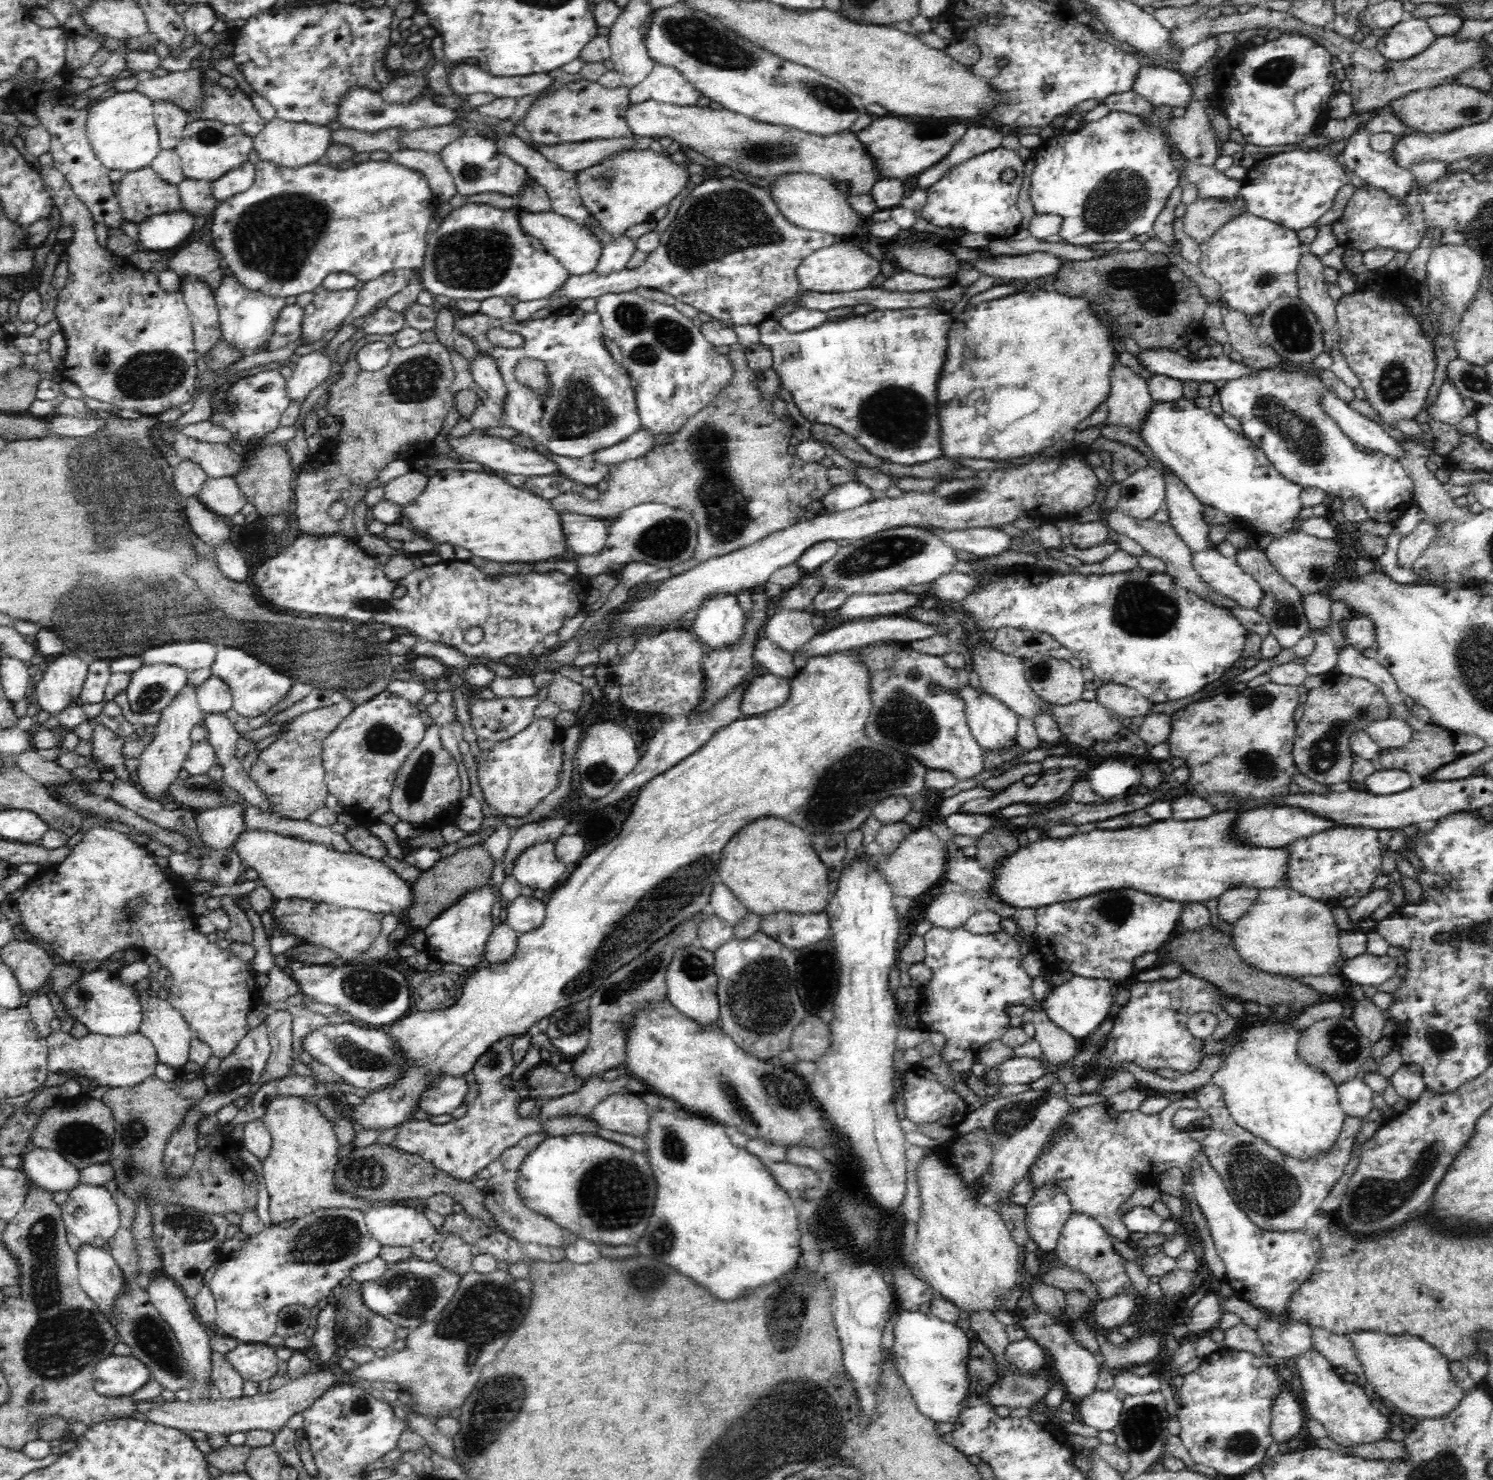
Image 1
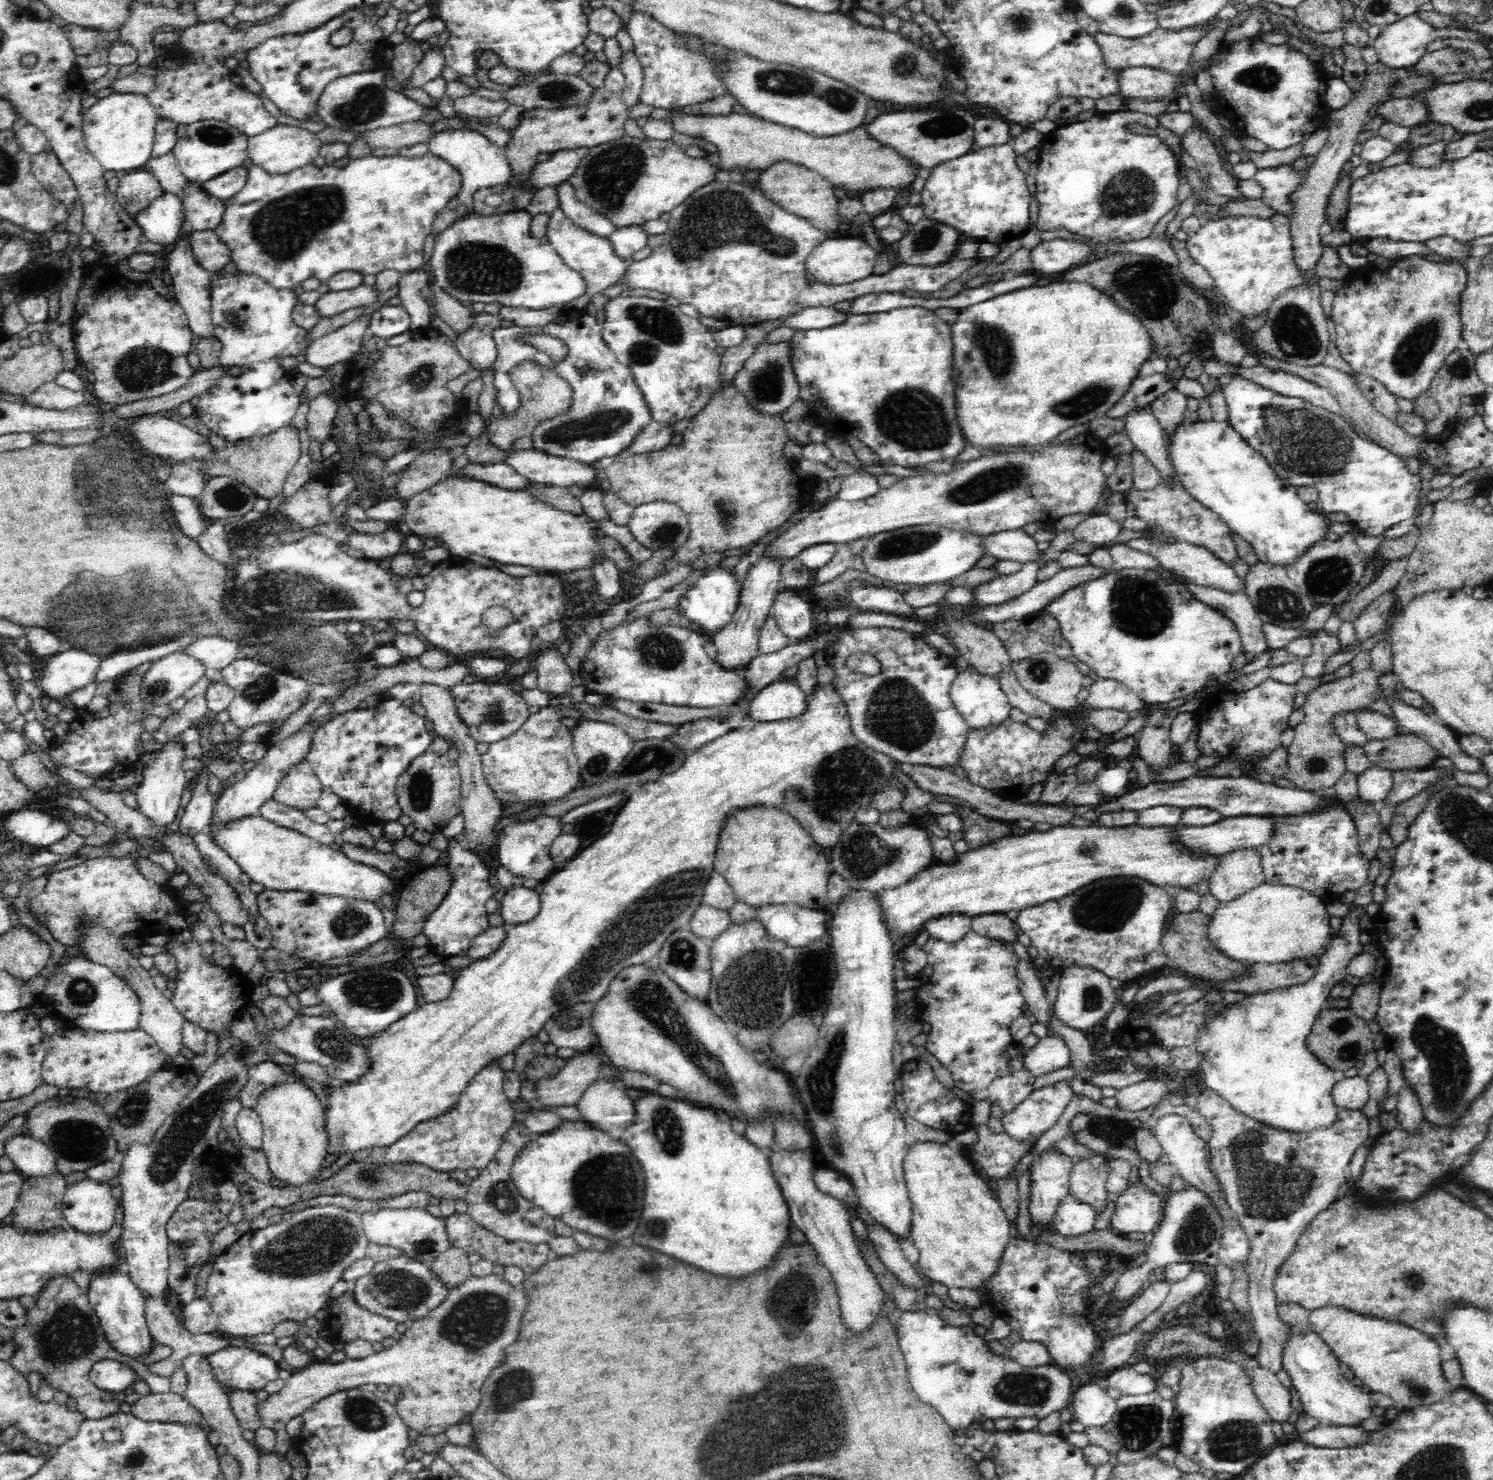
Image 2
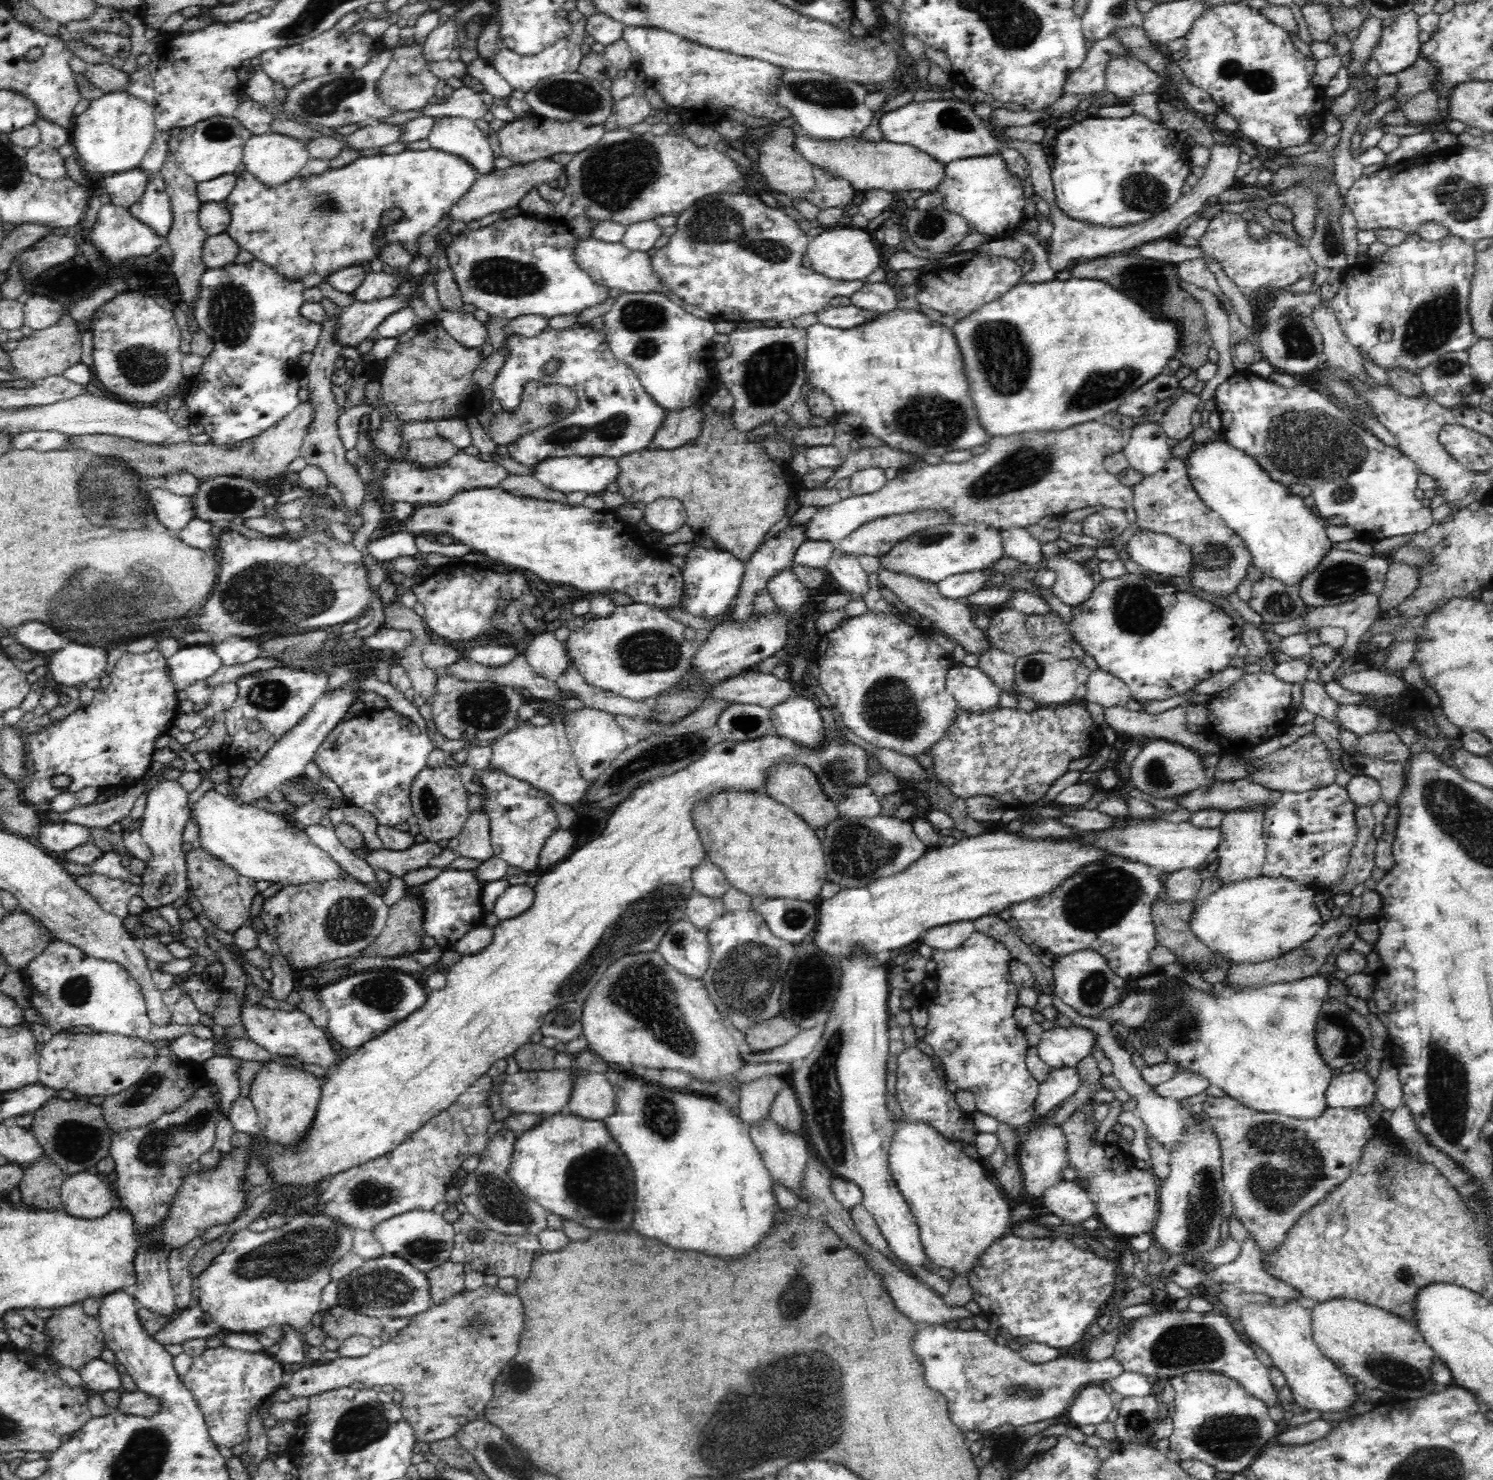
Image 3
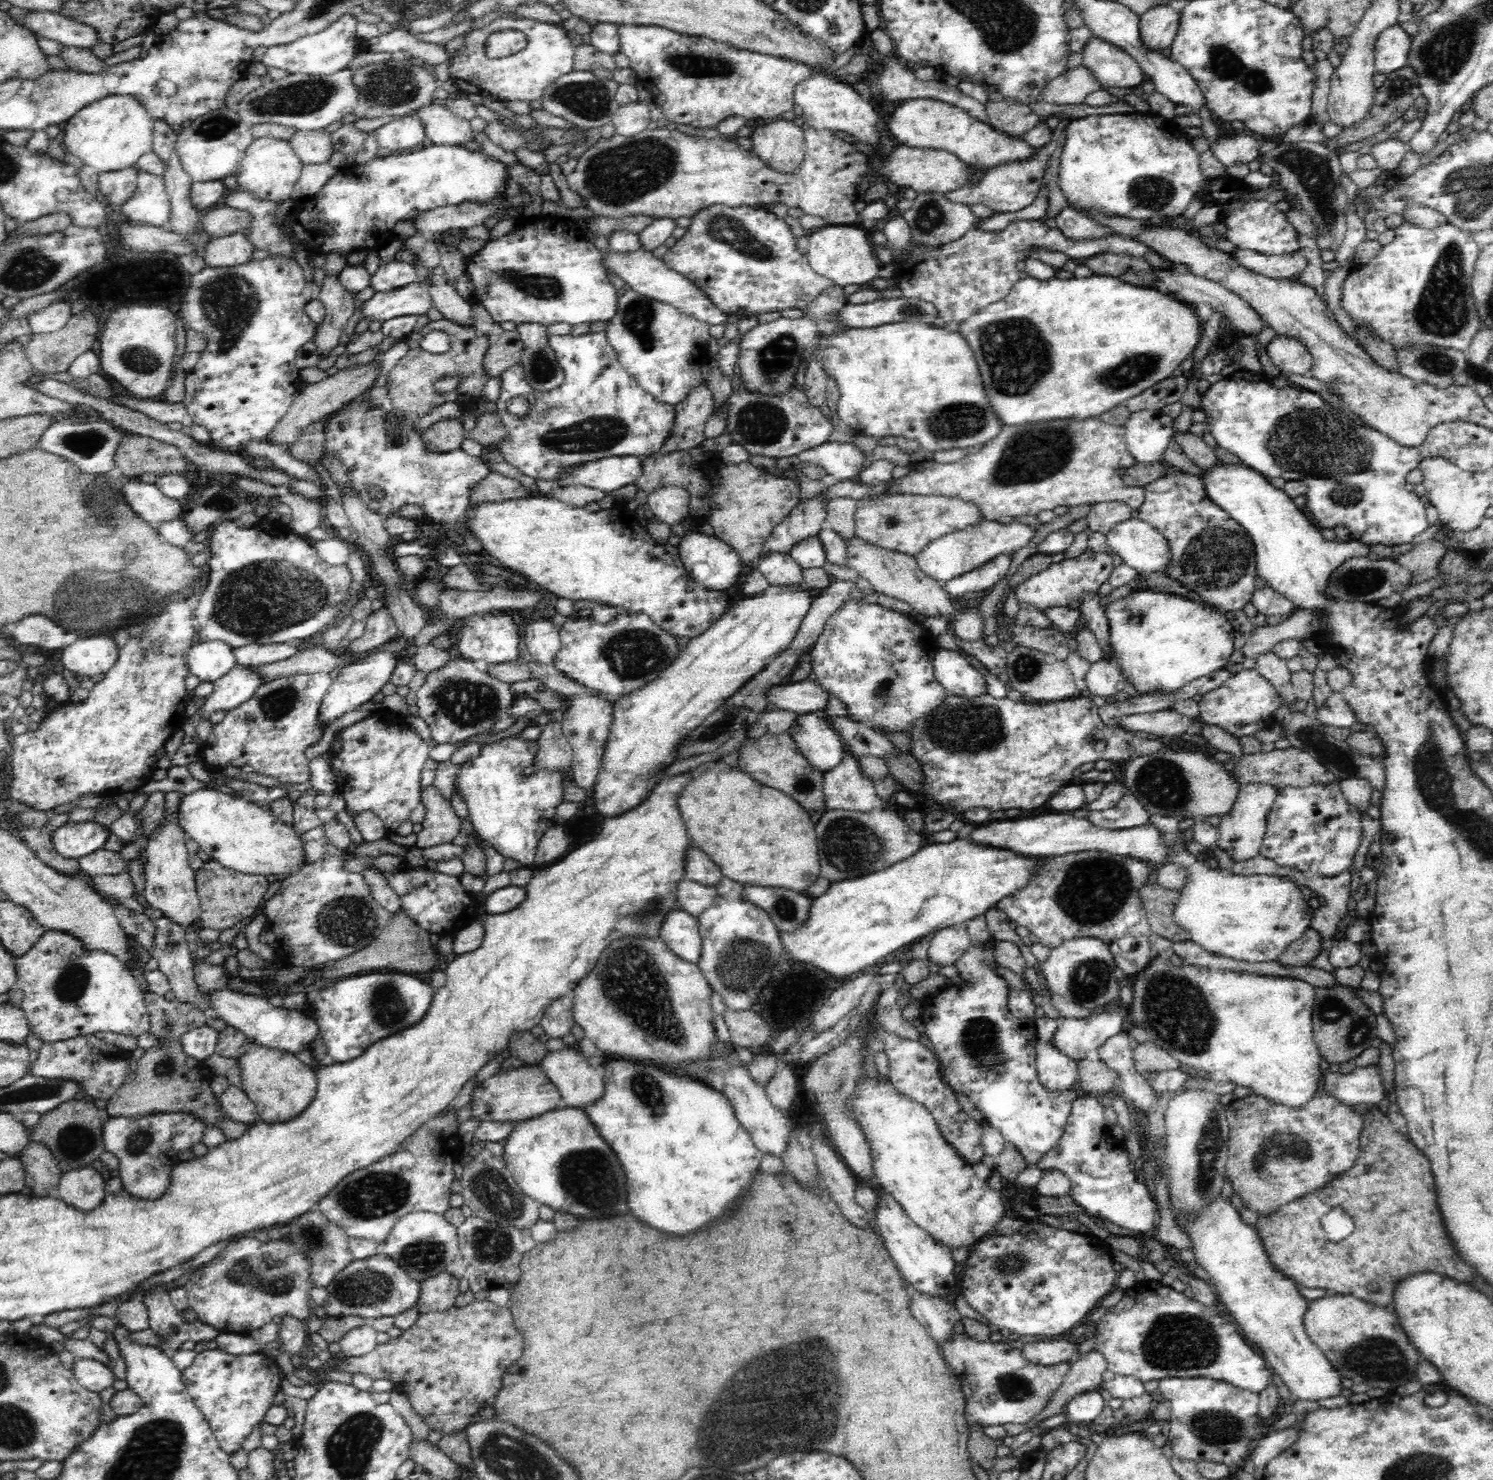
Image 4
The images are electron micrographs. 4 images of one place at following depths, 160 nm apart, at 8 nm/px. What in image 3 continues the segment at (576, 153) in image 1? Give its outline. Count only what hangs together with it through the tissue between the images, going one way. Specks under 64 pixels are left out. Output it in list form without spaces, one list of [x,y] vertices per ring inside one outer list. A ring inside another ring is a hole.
[[[538,158],[525,165],[513,165],[505,169],[495,169],[493,173],[482,175],[474,182],[468,194],[464,194],[460,200],[448,210],[451,222],[463,220],[466,224],[471,220],[512,208],[531,192],[531,189],[548,184],[553,180],[558,181],[560,175],[565,172],[565,165],[554,162],[550,158]]]

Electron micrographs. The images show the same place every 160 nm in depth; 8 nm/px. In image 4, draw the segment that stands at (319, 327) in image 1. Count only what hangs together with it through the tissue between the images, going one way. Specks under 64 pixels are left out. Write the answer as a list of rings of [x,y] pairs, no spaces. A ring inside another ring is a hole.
[[[394,259],[387,264],[380,263],[376,273],[371,276],[369,285],[375,292],[388,292],[418,281],[414,264]]]

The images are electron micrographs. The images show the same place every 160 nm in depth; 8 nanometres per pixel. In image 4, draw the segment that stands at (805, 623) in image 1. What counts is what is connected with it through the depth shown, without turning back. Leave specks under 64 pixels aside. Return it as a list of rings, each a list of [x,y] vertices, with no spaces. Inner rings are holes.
[[[770,554],[760,558],[756,566],[766,577],[769,587],[800,587],[803,584],[803,569],[790,554]]]

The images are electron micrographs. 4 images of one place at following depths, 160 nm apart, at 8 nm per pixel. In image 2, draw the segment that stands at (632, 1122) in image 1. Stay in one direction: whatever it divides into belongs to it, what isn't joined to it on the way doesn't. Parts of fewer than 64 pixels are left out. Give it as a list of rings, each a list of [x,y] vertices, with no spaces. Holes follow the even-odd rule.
[[[612,1078],[596,1079],[576,1105],[584,1121],[606,1133],[613,1127],[626,1128],[633,1119],[630,1097]]]

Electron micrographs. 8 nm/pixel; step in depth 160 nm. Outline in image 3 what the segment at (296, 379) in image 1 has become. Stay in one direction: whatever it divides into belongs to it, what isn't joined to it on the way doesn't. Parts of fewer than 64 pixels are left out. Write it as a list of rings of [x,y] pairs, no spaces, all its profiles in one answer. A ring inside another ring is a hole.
[[[392,294],[382,300],[372,302],[356,302],[345,306],[339,316],[338,328],[333,336],[342,347],[355,348],[377,331],[378,326],[396,311],[408,306],[411,295]]]

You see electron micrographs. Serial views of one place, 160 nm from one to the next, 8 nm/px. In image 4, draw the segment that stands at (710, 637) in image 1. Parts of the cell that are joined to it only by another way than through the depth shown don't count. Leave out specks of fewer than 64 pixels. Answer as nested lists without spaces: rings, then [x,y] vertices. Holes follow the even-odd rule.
[[[689,532],[680,540],[679,554],[682,565],[692,575],[695,582],[702,584],[707,590],[722,591],[734,588],[734,584],[742,574],[742,562],[738,554],[718,536],[706,536],[700,532]]]

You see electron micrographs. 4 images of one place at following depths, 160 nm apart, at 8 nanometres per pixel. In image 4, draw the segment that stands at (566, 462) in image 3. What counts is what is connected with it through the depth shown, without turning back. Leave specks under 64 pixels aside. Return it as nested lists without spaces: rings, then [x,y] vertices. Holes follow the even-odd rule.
[[[606,457],[570,470],[568,474],[560,476],[556,484],[560,488],[579,484],[610,493],[622,486],[633,484],[643,472],[644,465],[641,457]]]

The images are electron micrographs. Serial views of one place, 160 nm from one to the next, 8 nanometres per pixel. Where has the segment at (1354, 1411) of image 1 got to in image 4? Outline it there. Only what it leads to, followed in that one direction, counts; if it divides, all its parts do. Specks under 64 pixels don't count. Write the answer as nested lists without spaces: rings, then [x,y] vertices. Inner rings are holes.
[[[1219,1194],[1214,1195],[1202,1209],[1204,1212],[1200,1218],[1190,1224],[1188,1236],[1194,1242],[1198,1264],[1214,1278],[1217,1298],[1242,1328],[1245,1339],[1262,1350],[1261,1355],[1268,1366],[1296,1398],[1318,1401],[1345,1394],[1342,1376],[1303,1328],[1303,1315],[1309,1300],[1301,1295],[1292,1278],[1282,1274],[1269,1261],[1256,1225],[1240,1218],[1234,1206]]]

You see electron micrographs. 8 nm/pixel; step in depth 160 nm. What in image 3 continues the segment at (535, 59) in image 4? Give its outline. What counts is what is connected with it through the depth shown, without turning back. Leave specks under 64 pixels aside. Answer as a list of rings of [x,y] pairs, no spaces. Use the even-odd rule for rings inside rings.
[[[500,35],[497,38],[496,44],[498,44],[498,50],[492,52],[492,56],[488,58],[487,62],[488,65],[492,66],[498,72],[498,75],[502,76],[503,81],[513,91],[530,92],[544,78],[550,78],[550,76],[555,76],[556,74],[577,72],[583,58],[580,46],[575,46],[575,44],[566,38],[557,41],[549,48],[545,47],[542,52],[534,54],[534,56],[520,56],[506,48],[506,44],[502,43]]]

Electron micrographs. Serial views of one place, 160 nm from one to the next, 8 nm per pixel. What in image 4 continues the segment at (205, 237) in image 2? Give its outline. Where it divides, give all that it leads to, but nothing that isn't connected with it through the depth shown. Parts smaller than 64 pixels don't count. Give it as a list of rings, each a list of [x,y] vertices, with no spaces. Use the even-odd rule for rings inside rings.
[[[234,233],[230,236],[213,238],[205,248],[203,259],[206,266],[243,265],[253,260],[252,252],[256,245],[244,234]]]

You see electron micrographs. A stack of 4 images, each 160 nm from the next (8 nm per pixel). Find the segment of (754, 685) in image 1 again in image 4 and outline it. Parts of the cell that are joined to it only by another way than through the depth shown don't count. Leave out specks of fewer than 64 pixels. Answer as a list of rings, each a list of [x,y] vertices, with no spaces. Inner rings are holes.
[[[797,713],[796,722],[787,733],[818,771],[829,772],[844,760],[846,746],[823,713]]]

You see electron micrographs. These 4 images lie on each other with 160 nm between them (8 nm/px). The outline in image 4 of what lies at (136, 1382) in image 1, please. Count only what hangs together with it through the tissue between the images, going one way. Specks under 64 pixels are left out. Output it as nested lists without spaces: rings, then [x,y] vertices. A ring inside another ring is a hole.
[[[76,1358],[72,1369],[80,1385],[96,1393],[114,1384],[112,1369],[96,1359]]]

